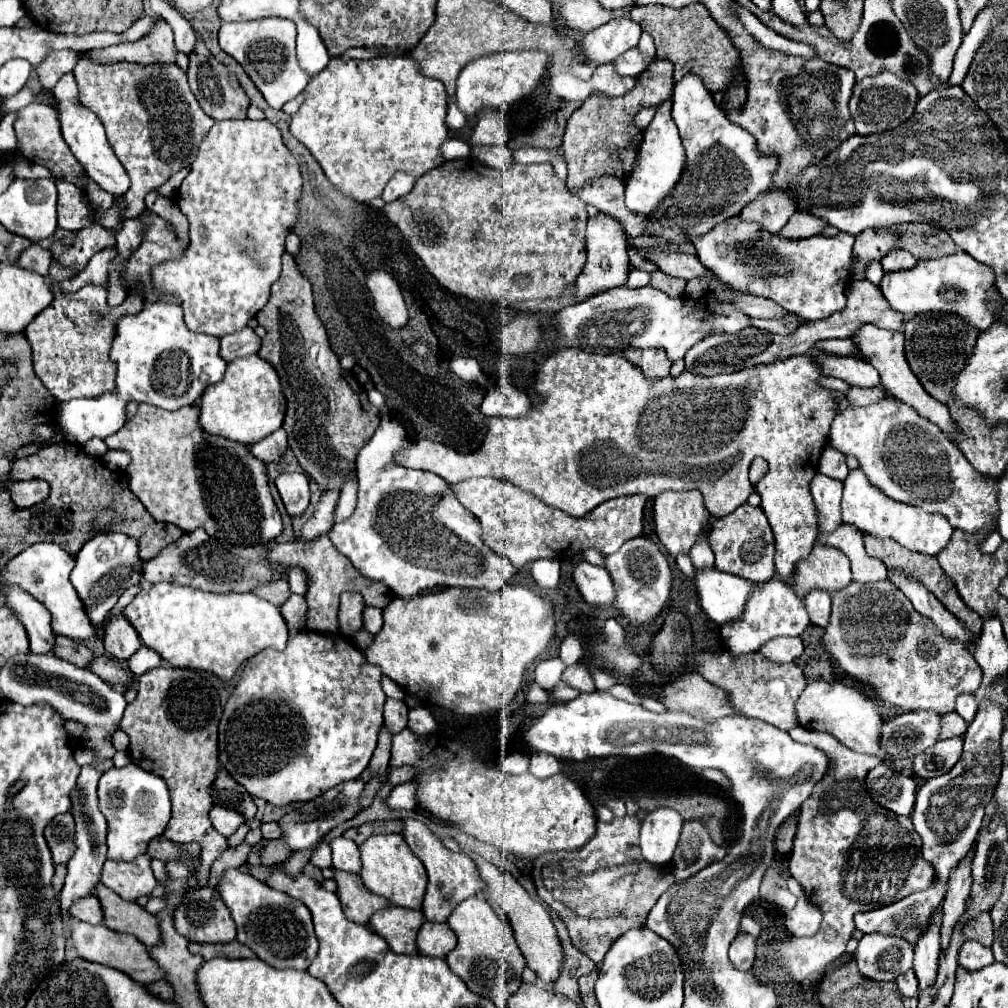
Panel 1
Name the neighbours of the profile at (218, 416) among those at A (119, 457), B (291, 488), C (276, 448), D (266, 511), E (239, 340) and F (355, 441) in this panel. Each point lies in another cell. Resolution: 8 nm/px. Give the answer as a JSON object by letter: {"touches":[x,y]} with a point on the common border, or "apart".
{"A":"apart","B":"apart","C":{"touches":[265,436]},"D":{"touches":[214,435]},"E":{"touches":[241,356]},"F":{"touches":[279,383]}}

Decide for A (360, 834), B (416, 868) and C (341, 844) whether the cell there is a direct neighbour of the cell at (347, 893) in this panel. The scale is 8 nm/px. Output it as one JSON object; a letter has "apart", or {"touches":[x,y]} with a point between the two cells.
{"A":"apart","B":{"touches":[372,891]},"C":{"touches":[347,871]}}

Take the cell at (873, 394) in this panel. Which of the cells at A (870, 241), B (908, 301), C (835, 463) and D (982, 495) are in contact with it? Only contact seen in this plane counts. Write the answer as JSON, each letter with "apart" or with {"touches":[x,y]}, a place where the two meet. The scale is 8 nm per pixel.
{"A":"apart","B":"apart","C":"apart","D":{"touches":[871,404]}}

